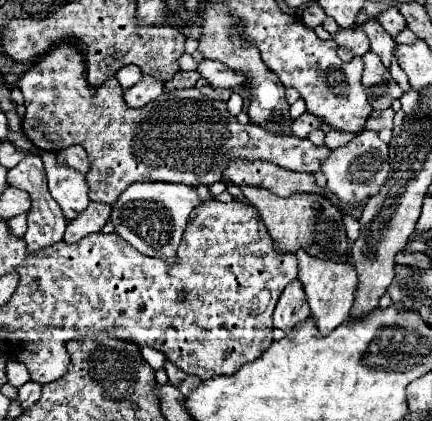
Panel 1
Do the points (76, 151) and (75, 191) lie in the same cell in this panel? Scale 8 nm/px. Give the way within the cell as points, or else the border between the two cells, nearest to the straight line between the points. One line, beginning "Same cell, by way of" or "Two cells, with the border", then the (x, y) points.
Two cells, with the border (55, 154), (55, 160), (57, 160), (59, 164), (62, 164), (66, 167), (71, 167), (72, 169), (75, 169), (76, 171), (85, 174)

